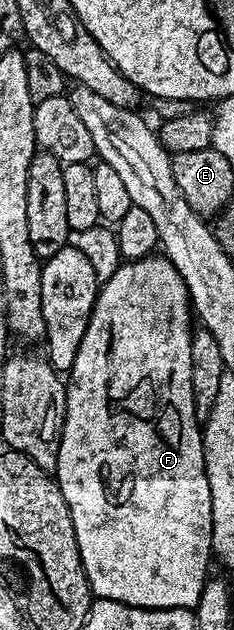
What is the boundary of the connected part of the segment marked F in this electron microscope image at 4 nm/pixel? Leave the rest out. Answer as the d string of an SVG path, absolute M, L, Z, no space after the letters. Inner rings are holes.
M148 256L146 258L136 258L134 260L124 261L118 268L117 272L113 272L113 276L107 278L99 287L99 295L95 298L95 310L91 314L89 320L89 328L85 332L84 339L81 340L81 348L77 348L77 360L73 360L73 368L69 371L69 381L67 382L67 415L65 416L65 424L63 425L63 435L61 436L61 448L59 449L59 463L53 471L54 477L57 479L61 492L65 496L65 504L71 513L73 520L73 528L77 536L77 548L81 556L81 564L83 571L87 577L87 582L91 585L91 592L95 598L104 598L105 600L117 600L124 602L130 606L139 606L143 610L160 610L161 608L185 608L191 610L198 606L201 600L201 592L209 581L207 569L213 563L213 555L211 552L211 537L213 536L213 508L211 507L211 485L207 479L207 465L205 464L205 456L203 455L203 432L201 423L195 417L195 401L193 400L193 352L191 351L191 335L193 333L193 325L191 326L191 318L193 322L193 311L191 308L191 297L187 294L187 285L185 280L181 280L181 276L177 272L177 268L171 263L166 256Z

